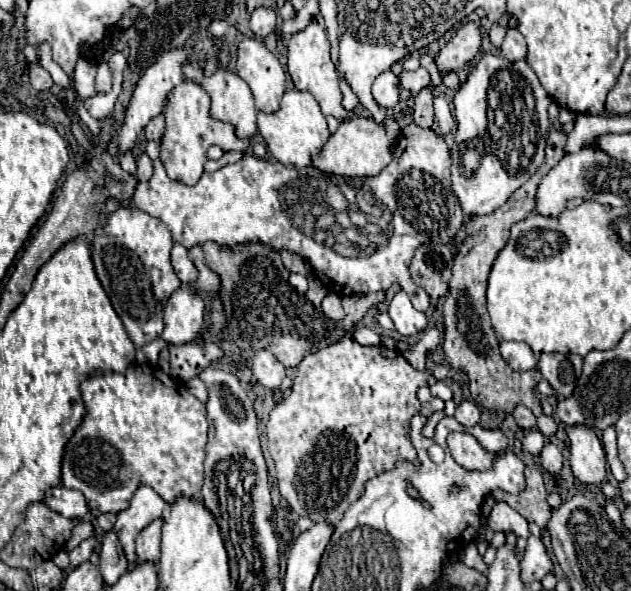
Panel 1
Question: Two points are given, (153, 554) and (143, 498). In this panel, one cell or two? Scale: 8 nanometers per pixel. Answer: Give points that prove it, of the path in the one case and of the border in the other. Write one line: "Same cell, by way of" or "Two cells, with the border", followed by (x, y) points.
Two cells, with the border (135, 563), (135, 540), (136, 537), (139, 535), (139, 532), (141, 532), (143, 528), (146, 528), (149, 524), (151, 524), (153, 520), (163, 518)

